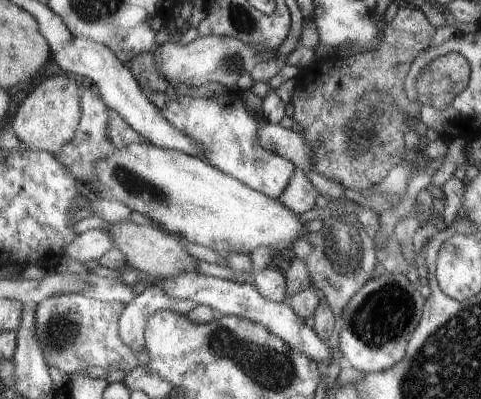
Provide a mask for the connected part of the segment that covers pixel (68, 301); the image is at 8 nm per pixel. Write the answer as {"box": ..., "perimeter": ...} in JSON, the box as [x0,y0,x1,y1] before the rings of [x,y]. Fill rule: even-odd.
{"box":[36,293,149,376],"perimeter":[[[74,293],[51,296],[36,305],[36,336],[42,344],[46,364],[70,376],[85,372],[91,367],[99,367],[107,373],[118,369],[128,373],[139,366],[146,365],[149,356],[145,347],[143,353],[134,353],[118,337],[118,319],[122,316],[122,311],[127,305],[121,302],[102,302],[83,294]]]}

